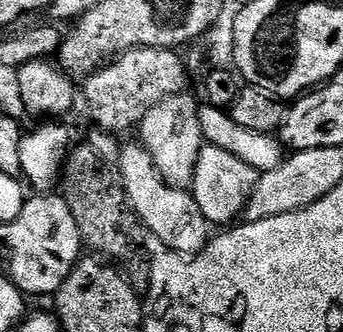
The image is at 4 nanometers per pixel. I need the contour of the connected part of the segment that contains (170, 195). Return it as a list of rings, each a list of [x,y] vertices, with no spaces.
[[[134,141],[120,151],[117,152],[116,175],[126,193],[126,202],[138,216],[138,222],[170,251],[185,256],[201,253],[212,238],[212,225],[204,213],[200,213],[200,205],[196,205],[193,194],[180,187],[169,187],[154,168],[152,157],[141,142]]]

